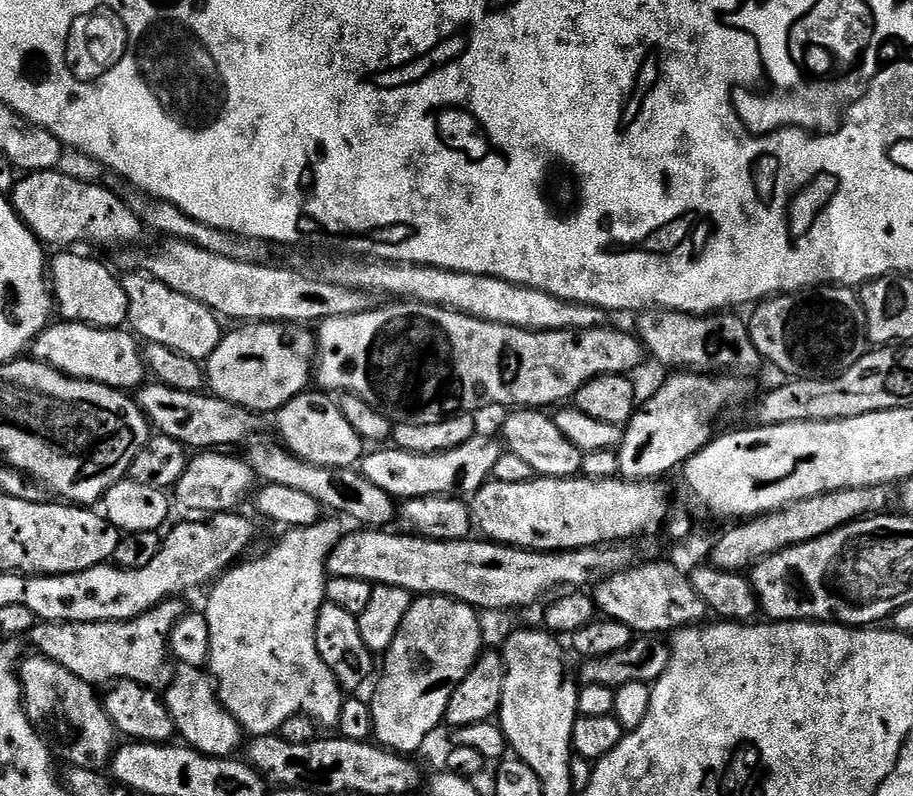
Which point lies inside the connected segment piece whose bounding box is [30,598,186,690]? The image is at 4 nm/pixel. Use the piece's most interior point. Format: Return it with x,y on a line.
137,650

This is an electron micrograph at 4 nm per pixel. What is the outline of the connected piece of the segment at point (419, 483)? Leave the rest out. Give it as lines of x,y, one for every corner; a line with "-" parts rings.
477,434
470,442
462,442
462,446
454,446
454,450
435,452
434,454
410,454
410,450
402,450
395,446
380,446
377,452
369,451
361,459
358,468
374,486
381,487
390,494
393,500
403,502
427,496
471,497
482,484
488,483
494,462
498,462
502,451
499,439

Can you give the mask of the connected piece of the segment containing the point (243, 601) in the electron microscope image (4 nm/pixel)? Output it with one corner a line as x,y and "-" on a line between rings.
322,518
314,526
285,531
285,536
265,556
249,564
237,563
211,585
208,608
203,609
210,626
210,654
206,668
221,704
234,714
245,733
252,736
279,733
282,722
295,716
309,716
317,725
324,727
325,724
332,729
339,725
346,696
330,666
322,662
322,654
318,654
316,645
318,614
326,602
324,585
328,553
346,535
346,528
339,522
336,518

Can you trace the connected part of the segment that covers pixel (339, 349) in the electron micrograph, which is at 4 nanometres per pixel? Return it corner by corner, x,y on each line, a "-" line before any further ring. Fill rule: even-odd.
388,302
388,305
383,308
383,306
377,306
371,308
368,312
363,312
362,314
354,314
353,316
343,316
342,318
330,318
329,320
323,321
319,325
318,331
320,333
314,336
314,344
320,347
320,357
315,357
314,360
314,380
317,385
323,391
329,394
343,394
345,392
353,392
358,398
362,398
367,402
367,404
372,404
381,412
382,415
388,417
389,420
395,422
396,424
413,424
414,426
426,426
427,424
435,424
436,421
444,419
446,413
452,414
457,410
460,412
470,412
473,414
479,413
479,408
492,408
497,404
498,407
504,408
503,410
548,410
553,406
563,405
565,402
571,401
576,395
576,391
582,386
586,386
586,382
590,382
594,378
599,376
605,376
606,374
618,374
619,376
625,374
635,373
635,368
645,363
646,353
644,350
644,345
640,342
640,337
633,334
631,331
623,332
620,328
612,328
613,326
605,326
603,328
591,328
590,330
574,330
570,329
558,330
557,332
531,332
525,328
515,328
514,326
506,326
505,324
495,324
494,322
486,322
485,320
479,320
473,316
467,316
464,312
457,312
454,308
442,308
439,304
422,304
419,302

